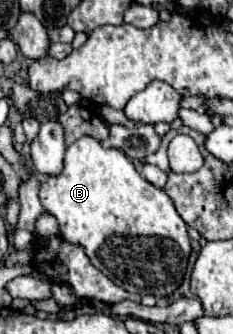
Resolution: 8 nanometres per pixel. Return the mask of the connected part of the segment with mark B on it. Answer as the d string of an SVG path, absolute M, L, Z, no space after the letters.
M91 136L79 138L65 150L63 172L49 176L41 184L39 198L43 208L57 218L61 236L69 242L81 244L91 262L117 286L141 296L153 294L161 298L171 294L181 284L187 268L187 258L191 254L187 226L177 214L171 198L167 198L163 190L143 180L121 150L103 148L101 142Z

